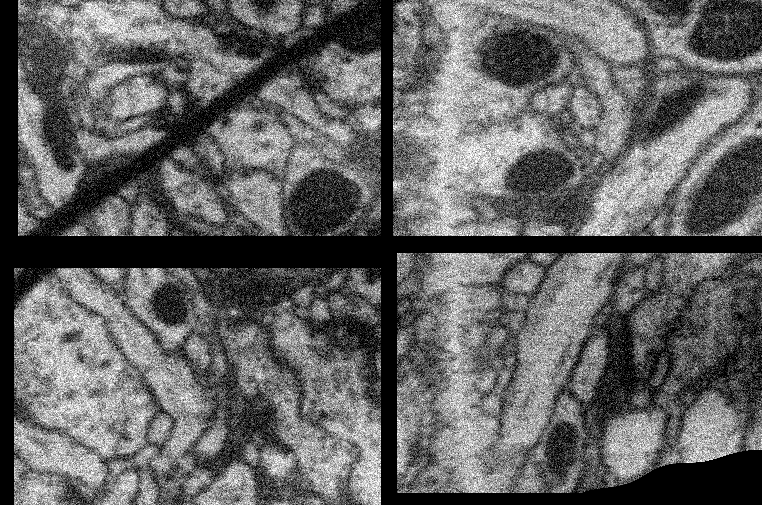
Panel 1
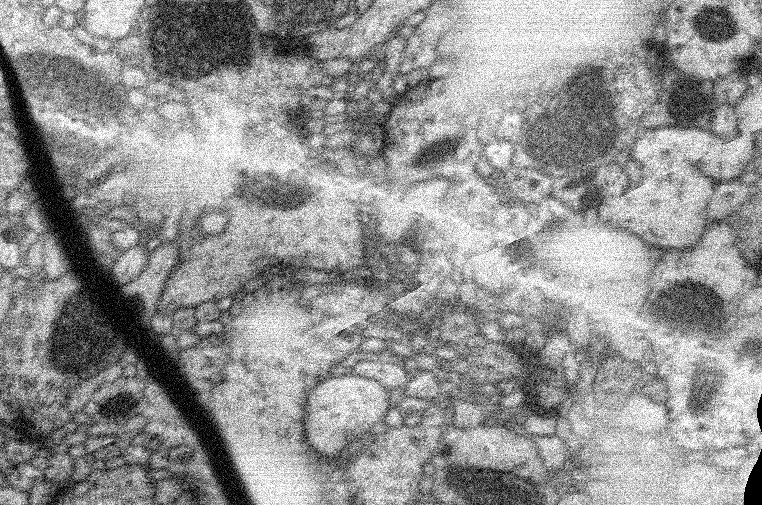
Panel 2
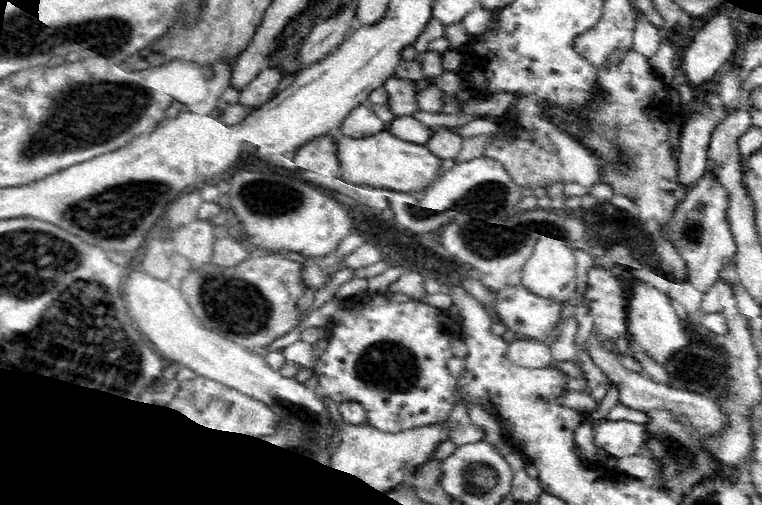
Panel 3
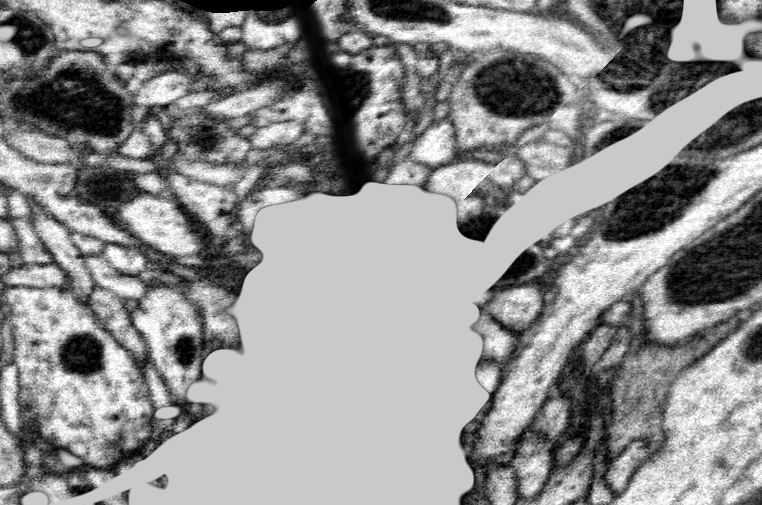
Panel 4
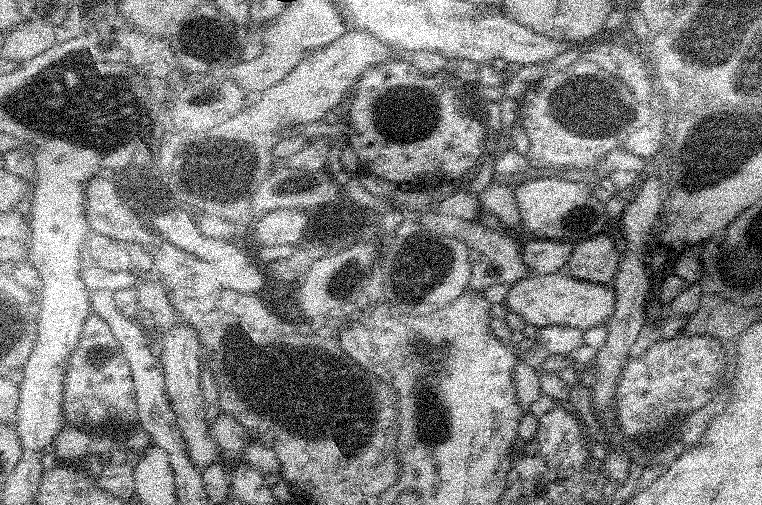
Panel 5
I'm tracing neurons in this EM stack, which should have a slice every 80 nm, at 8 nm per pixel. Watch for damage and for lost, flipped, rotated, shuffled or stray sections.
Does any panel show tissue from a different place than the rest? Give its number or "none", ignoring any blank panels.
2

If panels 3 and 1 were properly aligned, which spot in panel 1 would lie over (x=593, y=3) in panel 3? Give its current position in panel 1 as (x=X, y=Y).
(x=360, y=492)

